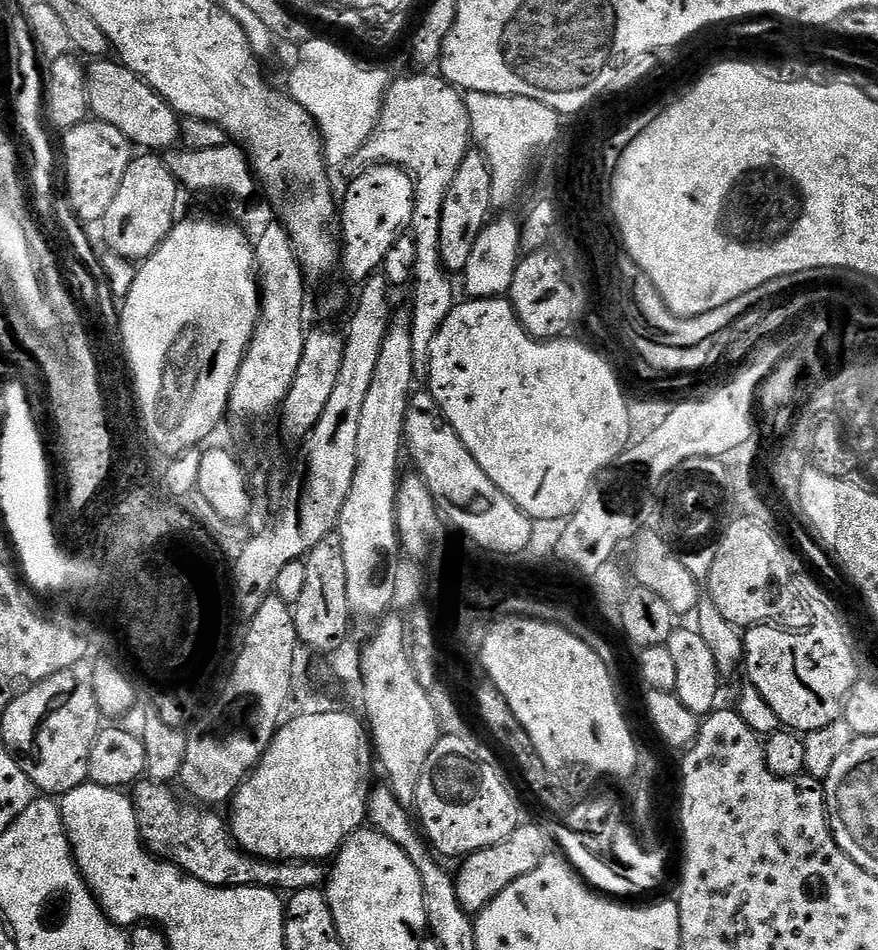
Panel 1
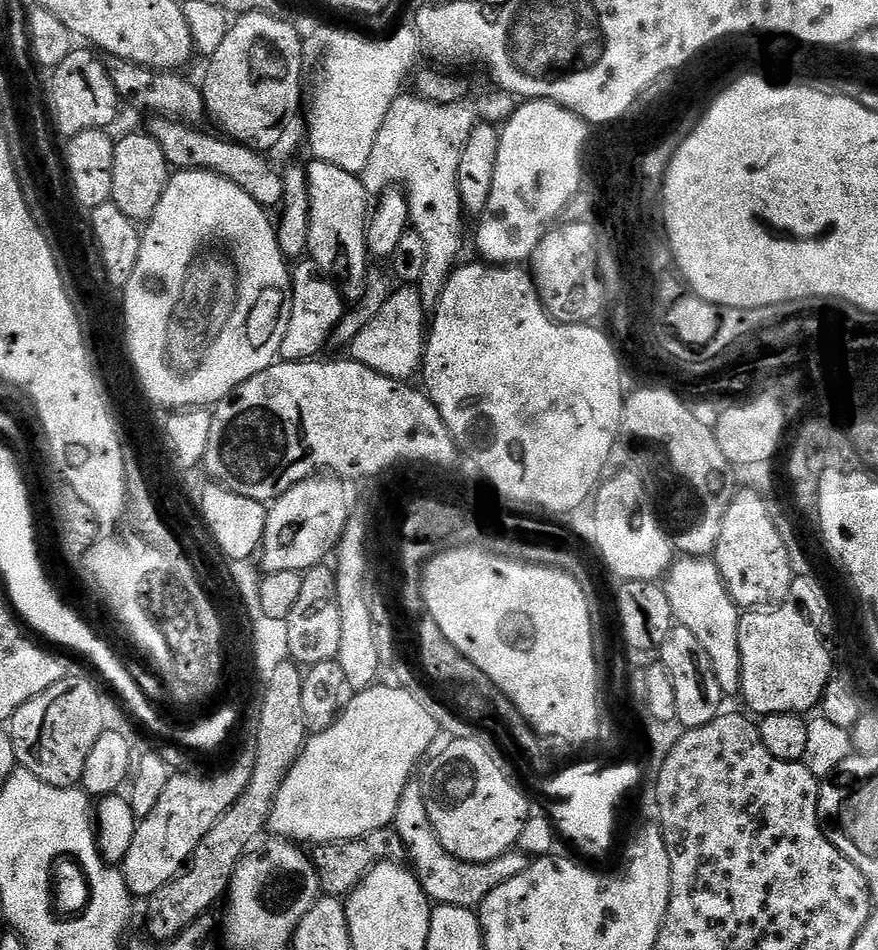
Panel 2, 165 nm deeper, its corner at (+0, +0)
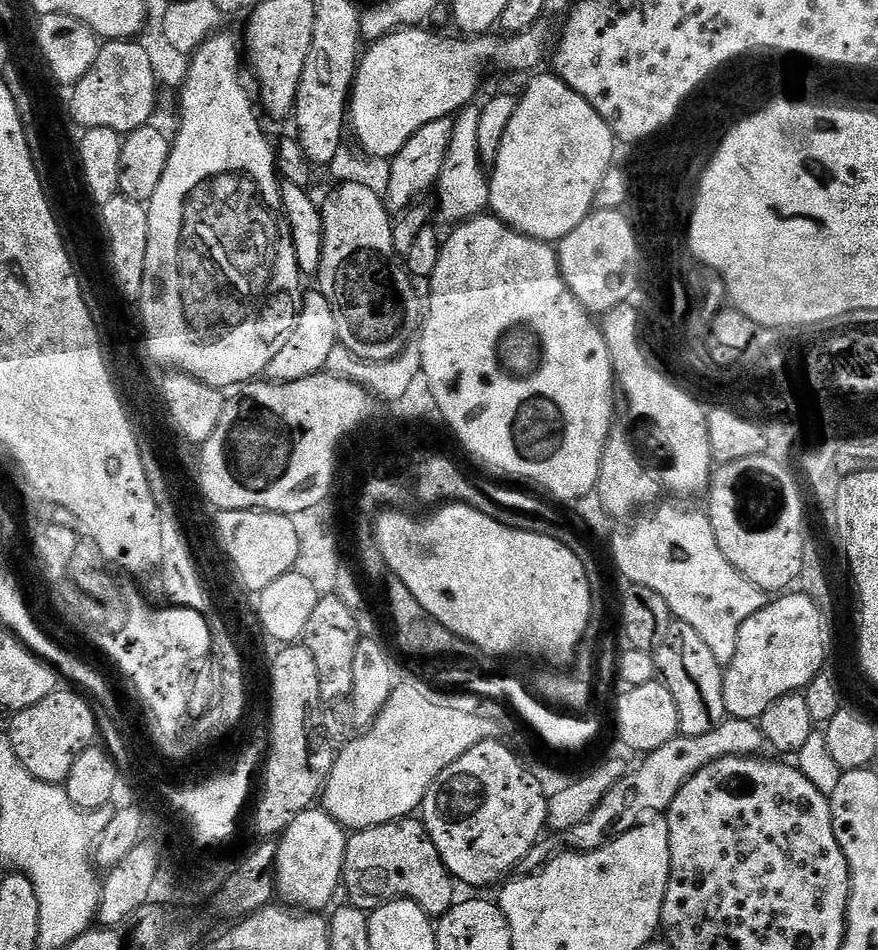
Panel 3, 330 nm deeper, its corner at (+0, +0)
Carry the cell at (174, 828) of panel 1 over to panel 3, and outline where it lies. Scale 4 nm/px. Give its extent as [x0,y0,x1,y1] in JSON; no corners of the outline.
[343,818,457,918]

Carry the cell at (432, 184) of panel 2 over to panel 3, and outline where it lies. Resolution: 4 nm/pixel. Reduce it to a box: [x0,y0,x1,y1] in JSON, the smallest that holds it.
[438,106,490,225]

